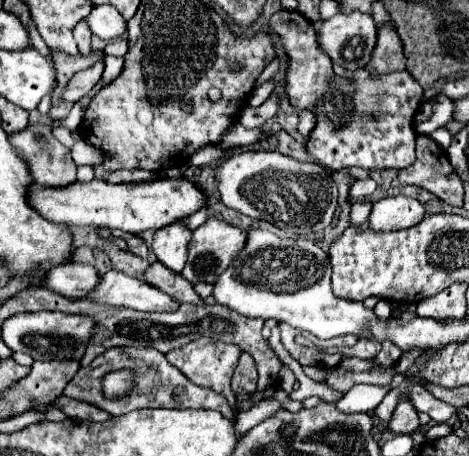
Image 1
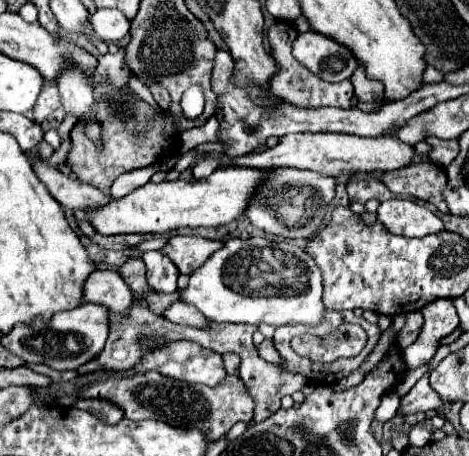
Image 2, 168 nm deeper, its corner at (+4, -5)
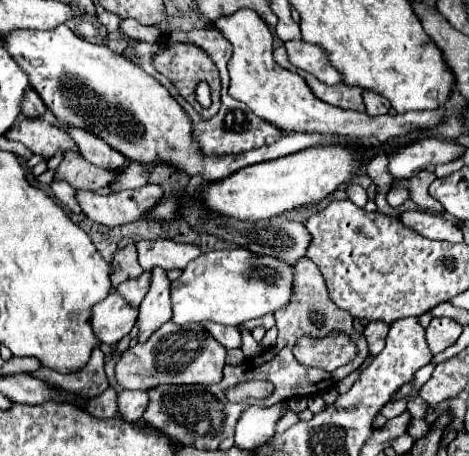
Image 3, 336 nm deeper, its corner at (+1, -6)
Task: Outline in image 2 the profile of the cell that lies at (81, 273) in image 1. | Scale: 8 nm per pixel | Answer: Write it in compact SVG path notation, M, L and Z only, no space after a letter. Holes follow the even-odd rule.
M92 271L84 281L84 301L104 305L116 313L126 311L132 305L132 291L124 285L116 271Z

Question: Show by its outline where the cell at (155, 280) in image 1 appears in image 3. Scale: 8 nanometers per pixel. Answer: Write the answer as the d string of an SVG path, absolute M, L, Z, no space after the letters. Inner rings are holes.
M127 244L115 252L115 256L111 260L111 284L113 284L113 288L117 288L125 280L139 278L141 272L143 270L135 258L135 246Z

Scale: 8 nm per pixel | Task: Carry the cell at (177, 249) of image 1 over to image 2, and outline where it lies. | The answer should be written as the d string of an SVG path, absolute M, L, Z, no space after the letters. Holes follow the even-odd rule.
M146 251L142 255L142 261L146 263L146 273L148 273L148 283L154 291L158 293L172 293L176 291L176 279L178 279L178 269L166 257L162 251Z

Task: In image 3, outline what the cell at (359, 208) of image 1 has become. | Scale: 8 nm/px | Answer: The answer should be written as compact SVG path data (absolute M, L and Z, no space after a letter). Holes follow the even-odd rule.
M391 188L389 194L387 194L387 202L389 202L389 206L393 206L393 208L403 206L403 202L405 202L407 198L409 198L409 190L407 190L407 188Z

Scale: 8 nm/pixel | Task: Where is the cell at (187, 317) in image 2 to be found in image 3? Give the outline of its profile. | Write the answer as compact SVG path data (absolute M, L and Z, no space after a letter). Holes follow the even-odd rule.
M205 322L205 326L211 332L211 336L215 336L217 342L221 342L227 350L241 348L241 332L237 326L223 326L215 322Z

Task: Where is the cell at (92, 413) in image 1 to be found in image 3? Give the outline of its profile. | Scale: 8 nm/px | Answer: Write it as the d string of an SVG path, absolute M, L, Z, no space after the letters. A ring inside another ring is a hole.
M123 392L119 394L119 412L123 414L125 422L135 422L135 418L141 418L145 408L149 404L149 394L147 392Z

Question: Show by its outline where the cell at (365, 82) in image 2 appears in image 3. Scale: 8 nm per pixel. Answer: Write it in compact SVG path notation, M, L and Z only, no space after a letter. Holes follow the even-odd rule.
M369 90L363 92L363 100L365 100L365 106L367 106L367 114L369 114L369 116L387 114L389 108L391 108L391 104L389 104L383 96L373 94L373 92L369 92Z

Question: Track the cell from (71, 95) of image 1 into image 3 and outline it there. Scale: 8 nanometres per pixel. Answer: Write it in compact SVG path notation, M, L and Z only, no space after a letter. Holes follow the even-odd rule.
M27 88L23 94L23 104L21 104L21 114L27 118L39 118L45 114L45 104L39 98L39 94L33 88Z

